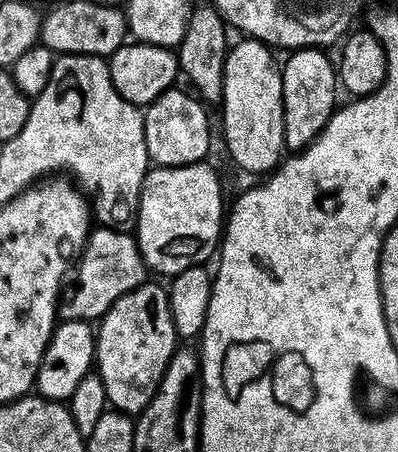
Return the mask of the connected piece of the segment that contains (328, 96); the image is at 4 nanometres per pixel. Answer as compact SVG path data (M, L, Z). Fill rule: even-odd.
M302 47L291 52L288 60L283 60L284 77L284 145L288 149L303 149L319 135L326 121L337 110L338 71L323 50Z

